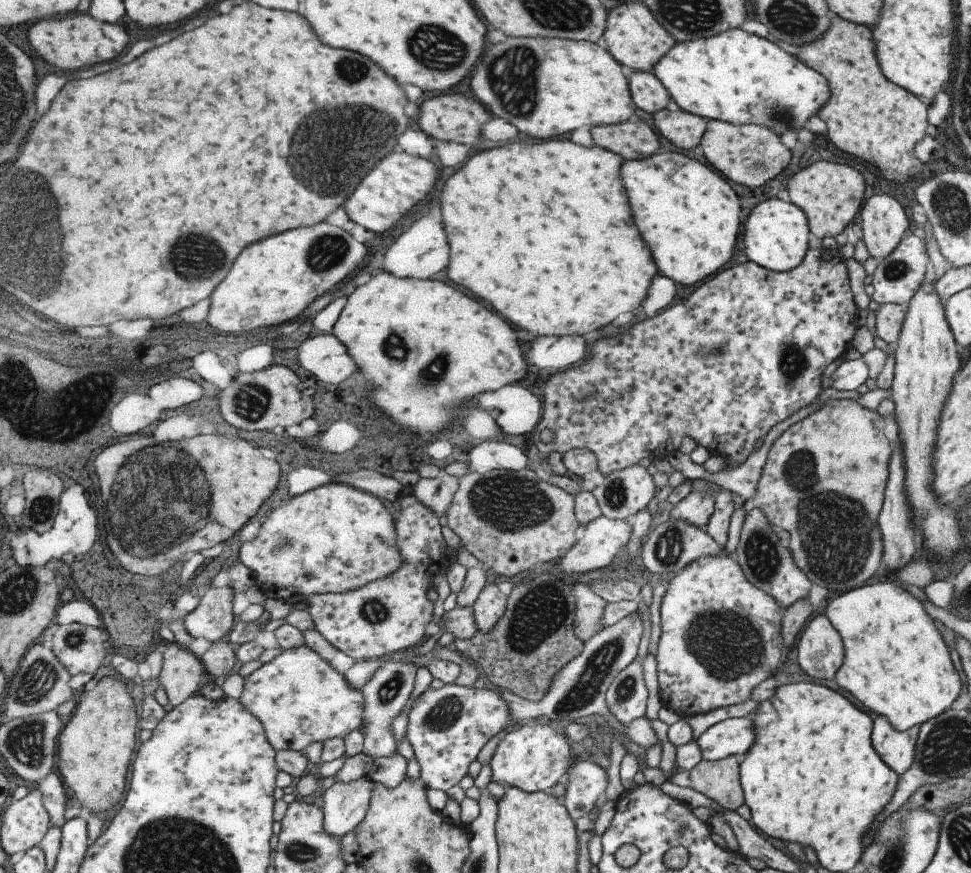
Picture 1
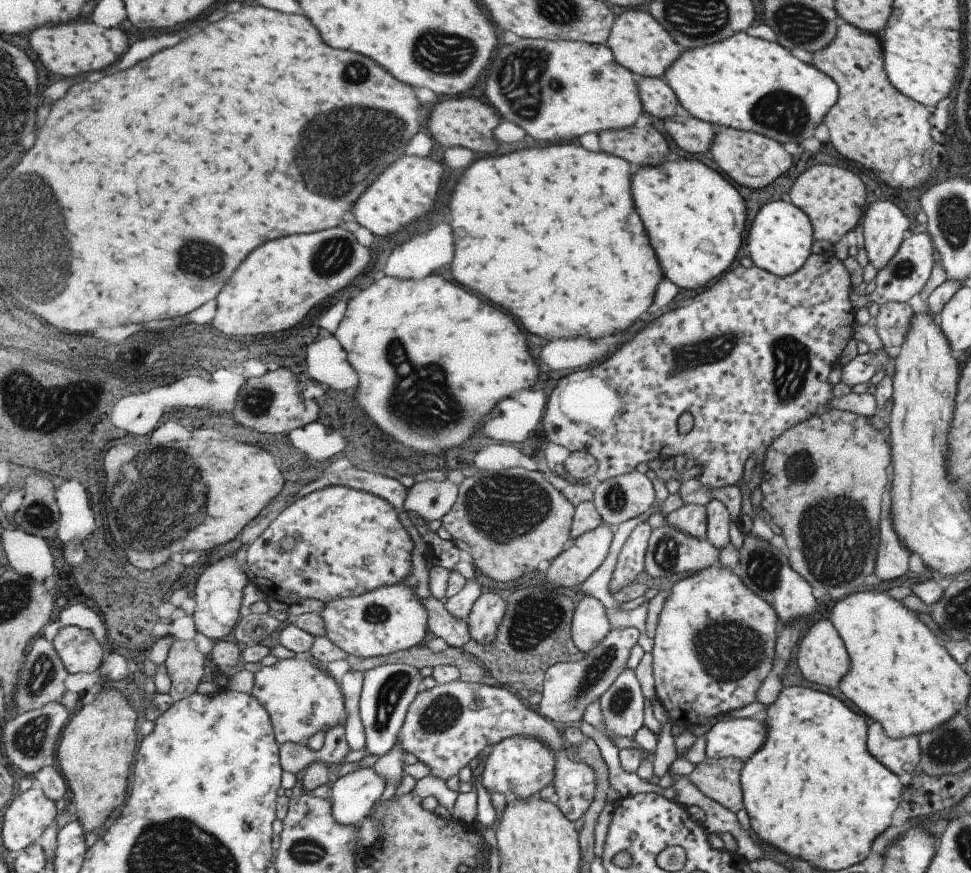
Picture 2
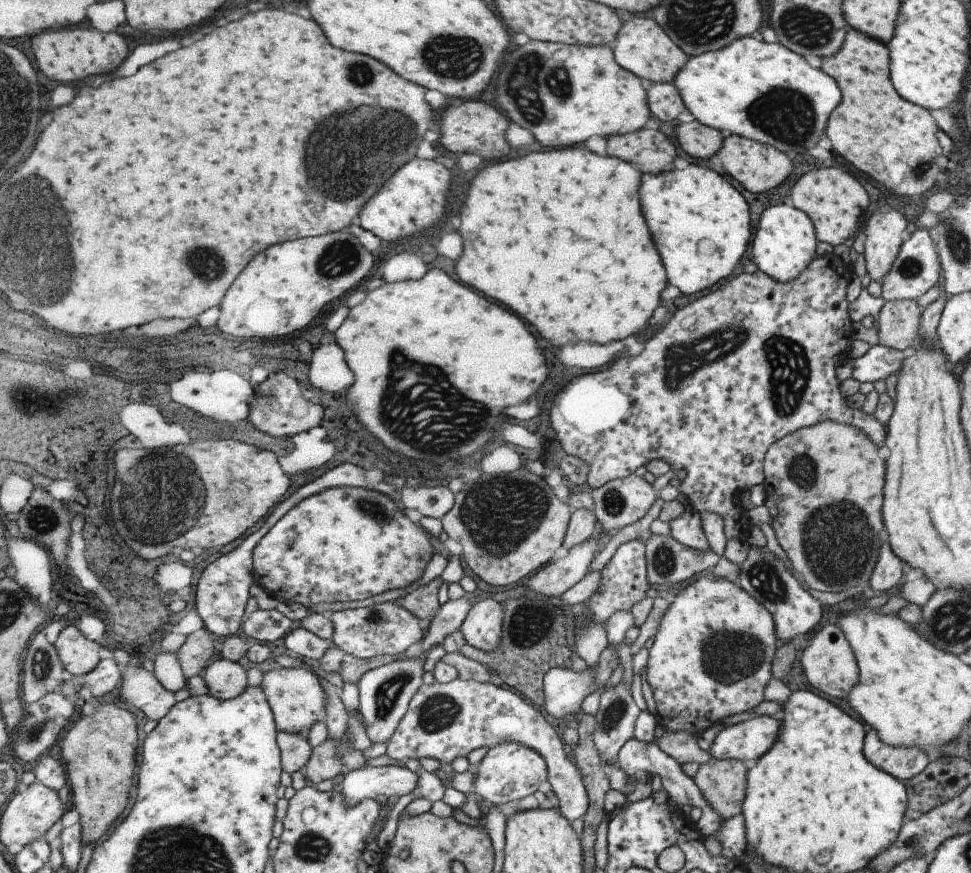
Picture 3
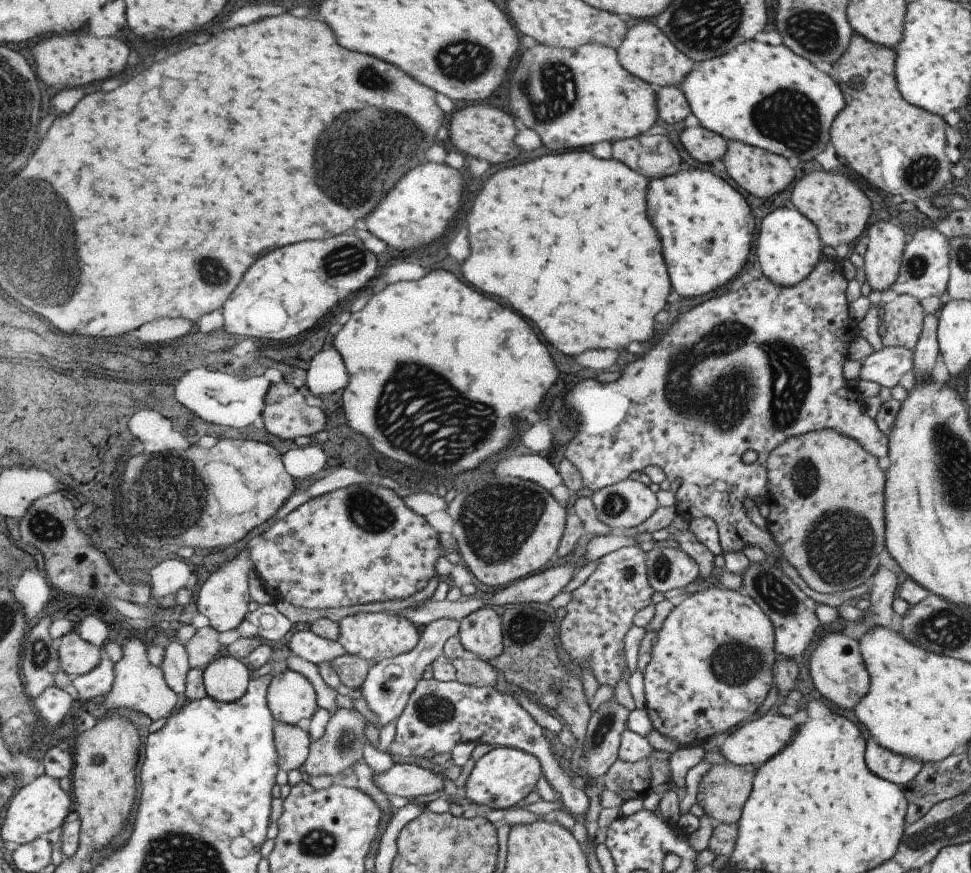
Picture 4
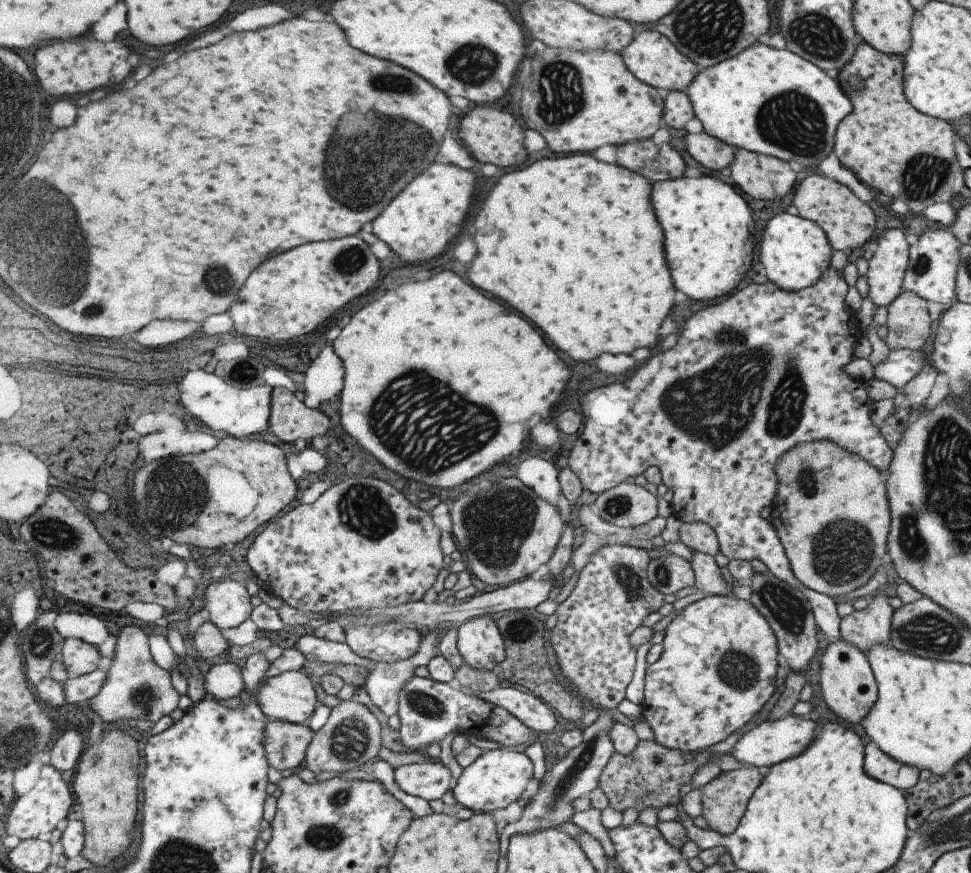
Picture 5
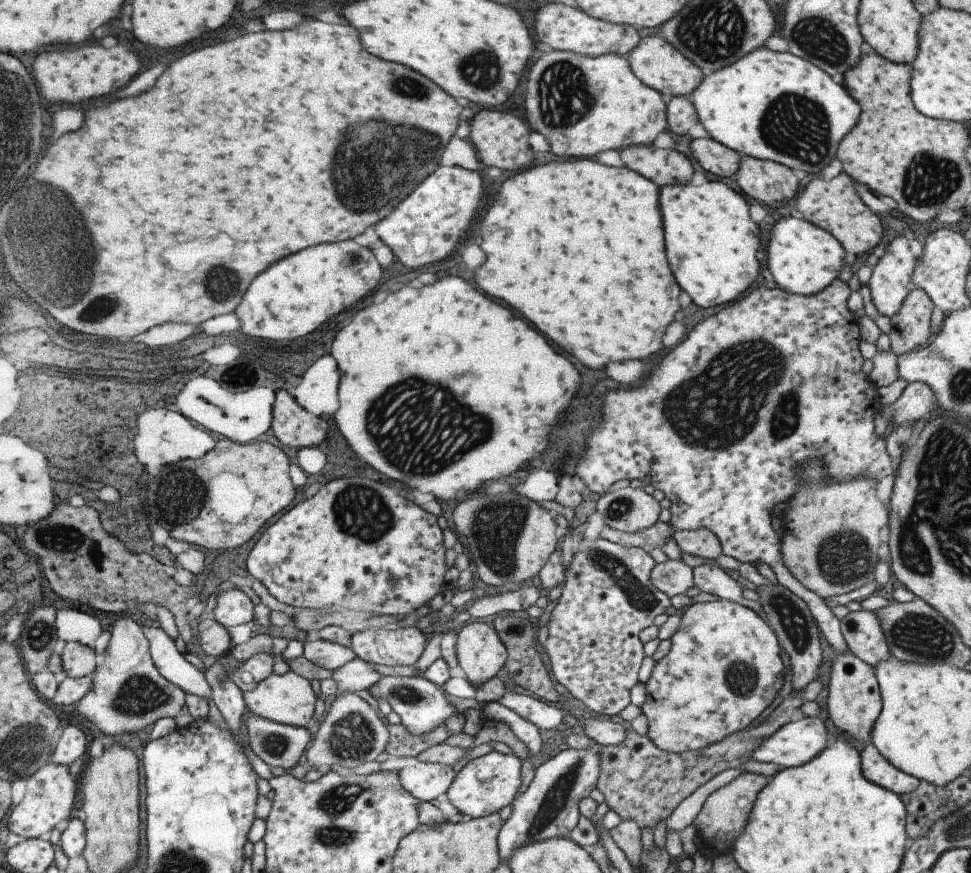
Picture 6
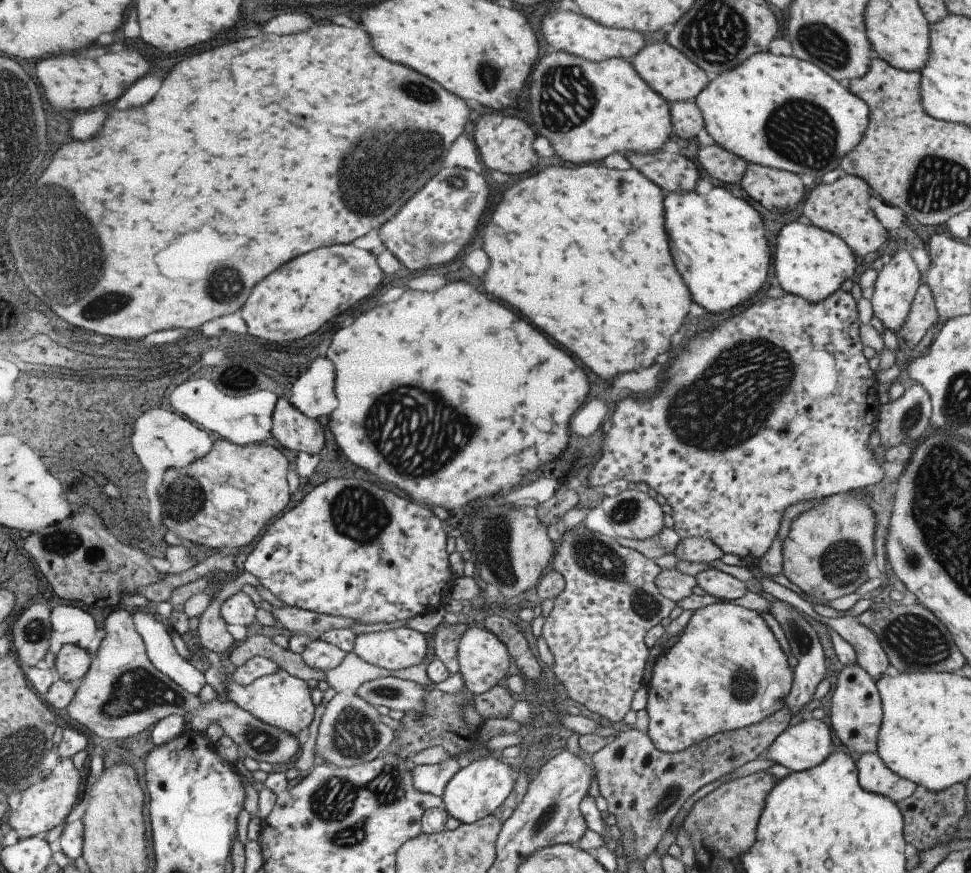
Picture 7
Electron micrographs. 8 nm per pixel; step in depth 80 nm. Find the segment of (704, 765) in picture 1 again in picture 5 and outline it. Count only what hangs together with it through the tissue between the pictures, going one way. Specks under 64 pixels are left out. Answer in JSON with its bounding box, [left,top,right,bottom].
[701,765,763,836]

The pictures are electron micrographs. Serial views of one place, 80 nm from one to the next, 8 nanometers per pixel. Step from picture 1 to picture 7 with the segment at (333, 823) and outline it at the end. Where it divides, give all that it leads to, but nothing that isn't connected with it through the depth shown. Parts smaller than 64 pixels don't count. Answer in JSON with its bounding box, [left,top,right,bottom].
[413,757,465,797]

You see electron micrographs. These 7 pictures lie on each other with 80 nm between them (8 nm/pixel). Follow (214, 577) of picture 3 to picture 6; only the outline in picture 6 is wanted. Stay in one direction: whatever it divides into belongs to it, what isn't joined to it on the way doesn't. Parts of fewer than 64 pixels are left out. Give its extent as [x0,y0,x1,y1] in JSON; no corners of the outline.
[213,588,255,628]

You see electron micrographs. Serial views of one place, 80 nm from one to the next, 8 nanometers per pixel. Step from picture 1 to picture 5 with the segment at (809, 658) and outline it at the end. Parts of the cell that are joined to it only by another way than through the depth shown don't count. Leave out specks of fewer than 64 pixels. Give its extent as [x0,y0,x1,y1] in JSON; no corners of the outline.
[818,640,877,724]

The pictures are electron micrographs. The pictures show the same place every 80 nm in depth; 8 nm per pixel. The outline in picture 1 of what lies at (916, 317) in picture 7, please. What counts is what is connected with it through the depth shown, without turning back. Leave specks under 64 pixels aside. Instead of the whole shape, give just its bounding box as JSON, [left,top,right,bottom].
[873,303,908,347]

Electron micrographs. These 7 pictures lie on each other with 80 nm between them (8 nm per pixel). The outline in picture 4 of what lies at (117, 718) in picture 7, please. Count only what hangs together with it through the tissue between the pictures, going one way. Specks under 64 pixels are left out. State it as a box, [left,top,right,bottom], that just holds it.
[103,637,313,770]

